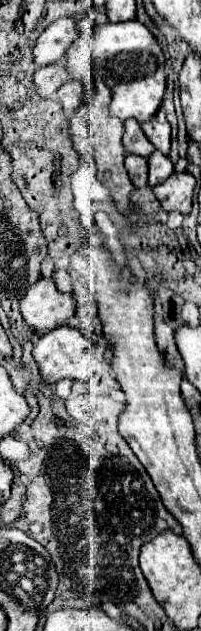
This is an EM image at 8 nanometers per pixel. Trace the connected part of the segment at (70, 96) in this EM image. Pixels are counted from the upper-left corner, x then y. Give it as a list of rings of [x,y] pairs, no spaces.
[[[68,80],[56,90],[56,98],[64,106],[64,110],[74,112],[82,102],[84,102],[84,86],[80,82]]]

